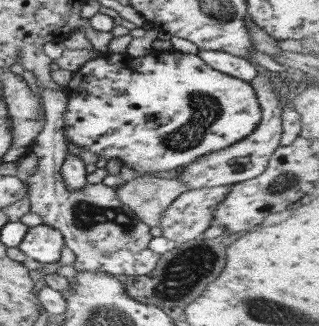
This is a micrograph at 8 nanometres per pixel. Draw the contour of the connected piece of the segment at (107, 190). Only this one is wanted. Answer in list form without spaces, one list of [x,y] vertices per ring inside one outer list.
[[[50,88],[39,90],[45,110],[45,124],[32,147],[38,157],[38,165],[28,178],[30,211],[40,215],[44,224],[62,233],[65,249],[75,254],[74,268],[77,272],[108,273],[121,278],[148,275],[160,261],[160,254],[148,248],[154,238],[150,234],[149,225],[140,221],[132,209],[120,201],[114,188],[102,182],[86,182],[79,190],[71,190],[66,185],[61,167],[68,153],[65,111],[69,97],[66,91],[59,92]]]

